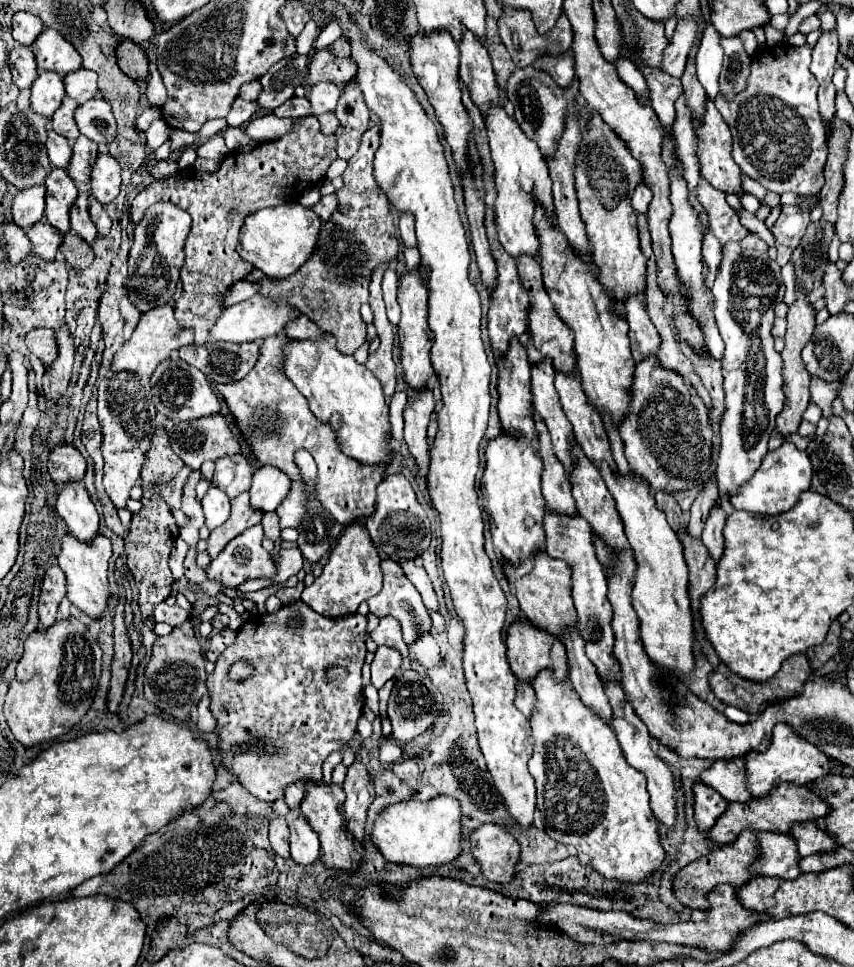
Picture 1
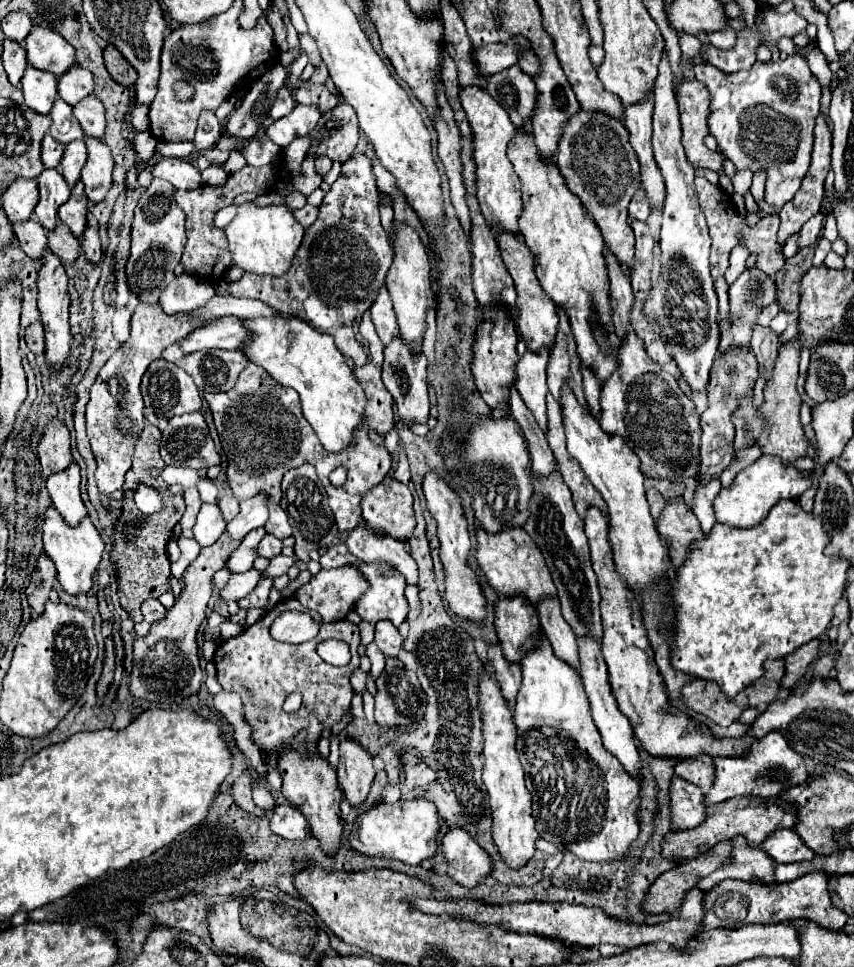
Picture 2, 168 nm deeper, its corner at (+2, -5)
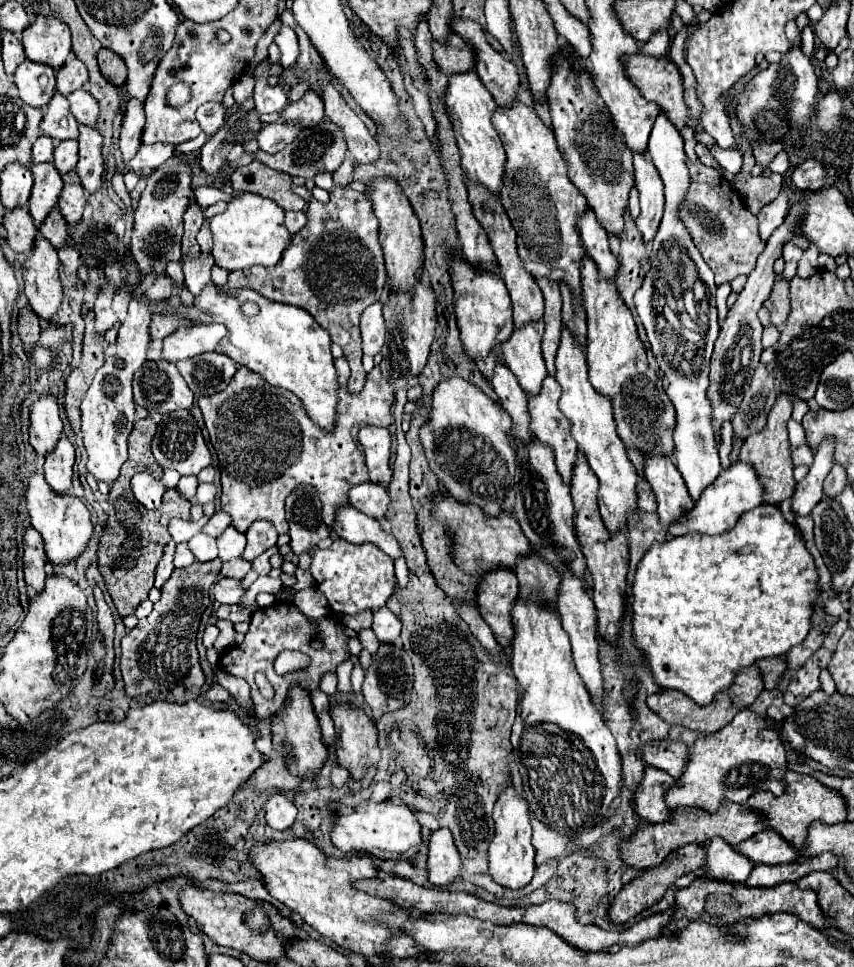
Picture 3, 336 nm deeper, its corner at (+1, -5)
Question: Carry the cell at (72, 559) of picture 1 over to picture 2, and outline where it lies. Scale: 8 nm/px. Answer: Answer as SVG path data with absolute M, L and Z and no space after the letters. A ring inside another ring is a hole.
M51 506L45 514L45 524L43 524L43 544L45 544L45 554L55 562L57 566L57 580L61 588L69 596L79 596L87 594L93 588L93 576L97 572L97 566L101 562L105 542L101 540L99 530L93 526L89 518L85 518L79 526L71 528L65 524L61 514Z

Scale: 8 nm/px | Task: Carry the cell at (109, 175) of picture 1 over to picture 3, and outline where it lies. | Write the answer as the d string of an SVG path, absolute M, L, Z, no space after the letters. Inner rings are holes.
M80 124L80 160L76 164L76 172L82 180L82 186L88 194L96 192L102 186L102 172L104 172L104 162L102 162L102 136L94 126L84 126Z

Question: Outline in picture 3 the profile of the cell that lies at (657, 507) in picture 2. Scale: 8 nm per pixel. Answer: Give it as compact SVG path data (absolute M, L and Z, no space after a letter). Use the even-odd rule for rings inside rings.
M646 480L638 482L638 508L646 512L656 512L656 496Z

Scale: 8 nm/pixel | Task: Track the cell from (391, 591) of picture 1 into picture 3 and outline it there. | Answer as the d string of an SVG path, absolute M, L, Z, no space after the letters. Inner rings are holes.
M342 538L334 540L330 548L316 550L310 564L316 588L328 600L336 614L358 614L362 610L378 610L394 592L394 560L374 544L350 544Z

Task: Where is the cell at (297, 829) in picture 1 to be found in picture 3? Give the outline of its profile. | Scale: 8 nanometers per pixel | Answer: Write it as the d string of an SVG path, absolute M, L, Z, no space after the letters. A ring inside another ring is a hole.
M272 794L264 810L266 822L274 830L288 830L296 820L296 806L288 794Z

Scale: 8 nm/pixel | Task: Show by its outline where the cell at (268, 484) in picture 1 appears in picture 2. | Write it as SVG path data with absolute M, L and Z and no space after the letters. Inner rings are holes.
M259 492L257 496L251 496L249 500L243 500L241 502L241 512L227 524L227 532L231 534L231 538L241 540L251 530L255 530L259 526L265 526L267 518L269 518L267 504L269 504L269 500L267 500L265 492Z

